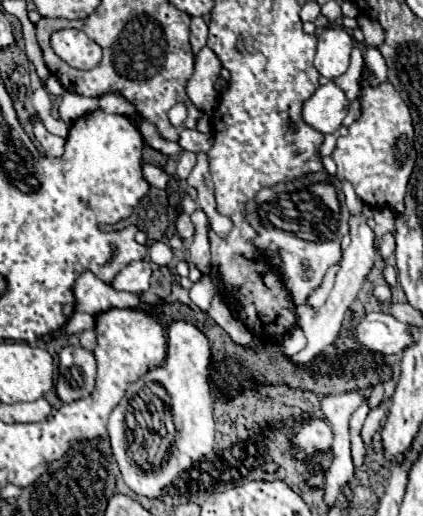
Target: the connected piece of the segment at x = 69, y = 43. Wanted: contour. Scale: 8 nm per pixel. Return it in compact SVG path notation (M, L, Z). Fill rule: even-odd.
M69 28L55 32L51 36L51 46L61 60L77 70L91 70L101 62L101 46L81 30Z

